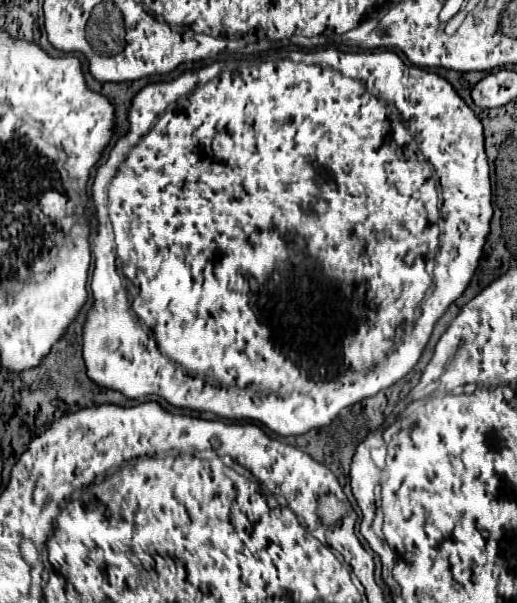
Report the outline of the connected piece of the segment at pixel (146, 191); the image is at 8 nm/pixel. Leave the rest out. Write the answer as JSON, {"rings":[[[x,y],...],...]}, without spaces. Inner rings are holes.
{"rings":[[[326,48],[326,50],[314,50],[314,52],[300,52],[300,58],[302,58],[300,62],[294,62],[292,58],[250,60],[250,62],[248,60],[212,62],[194,70],[184,70],[174,80],[148,84],[132,98],[132,104],[128,110],[128,124],[130,124],[128,134],[124,134],[117,140],[109,153],[108,160],[102,166],[98,166],[96,178],[92,184],[94,214],[98,220],[98,232],[94,238],[96,268],[92,274],[94,304],[88,310],[86,322],[82,326],[82,342],[84,342],[82,356],[84,356],[84,364],[88,366],[88,378],[92,382],[104,388],[118,390],[126,398],[140,398],[140,396],[156,394],[178,408],[188,408],[196,412],[212,412],[228,420],[256,420],[280,436],[298,436],[308,430],[328,426],[340,414],[342,408],[362,402],[364,398],[370,398],[378,394],[380,390],[390,388],[392,384],[398,383],[400,378],[404,380],[410,370],[416,366],[416,362],[420,360],[440,314],[446,312],[446,308],[454,300],[458,300],[462,292],[468,288],[470,284],[468,280],[472,280],[478,268],[484,244],[488,240],[490,220],[492,220],[490,168],[488,168],[488,158],[484,150],[484,128],[482,128],[480,118],[458,96],[458,92],[452,88],[452,84],[446,78],[434,72],[426,72],[424,68],[406,64],[392,50],[340,52],[338,48]],[[426,160],[438,172],[438,186],[444,198],[442,214],[438,208],[434,172],[430,170],[430,164]],[[440,216],[444,216],[442,242],[440,242],[440,226],[438,226]],[[116,252],[120,260],[120,270],[124,278],[128,280],[128,286],[124,286],[124,280],[116,266]],[[336,332],[342,336],[340,346],[338,346],[340,350],[338,358],[334,358],[336,356],[334,352]]]}

